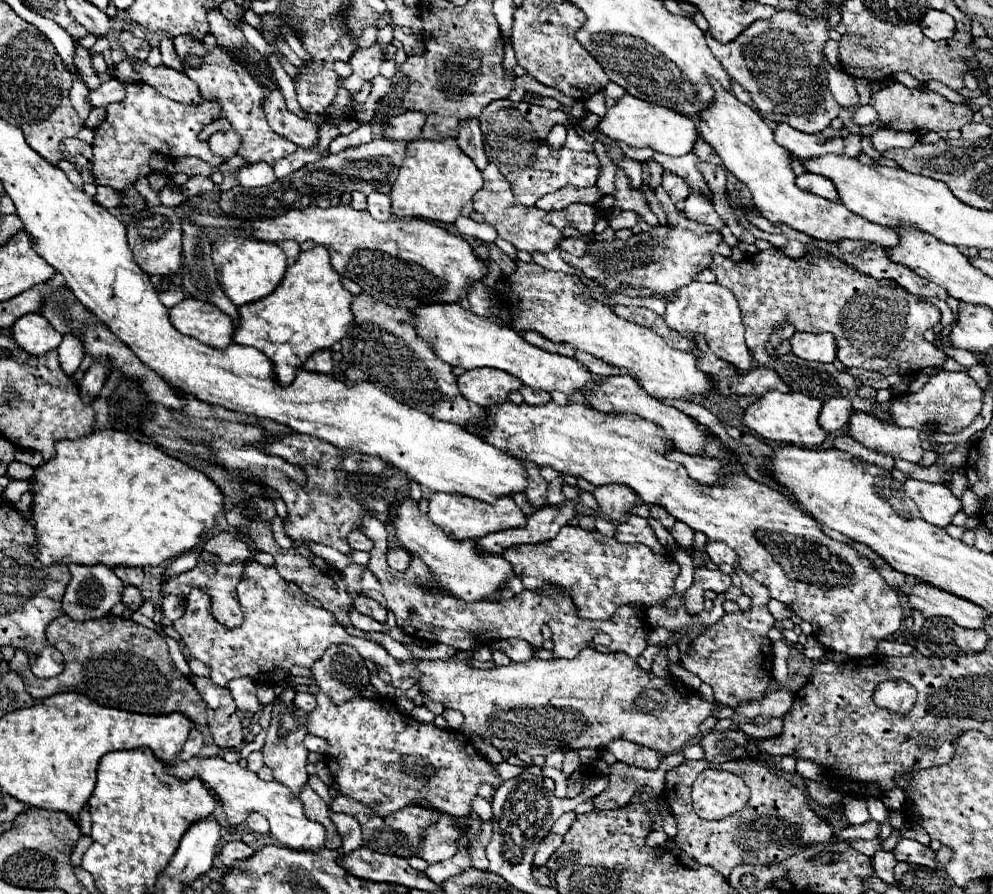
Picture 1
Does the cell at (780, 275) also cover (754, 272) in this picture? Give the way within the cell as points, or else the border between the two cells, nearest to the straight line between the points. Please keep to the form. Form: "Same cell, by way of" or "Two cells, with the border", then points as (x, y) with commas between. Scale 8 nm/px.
Same cell, by way of (767, 276)

